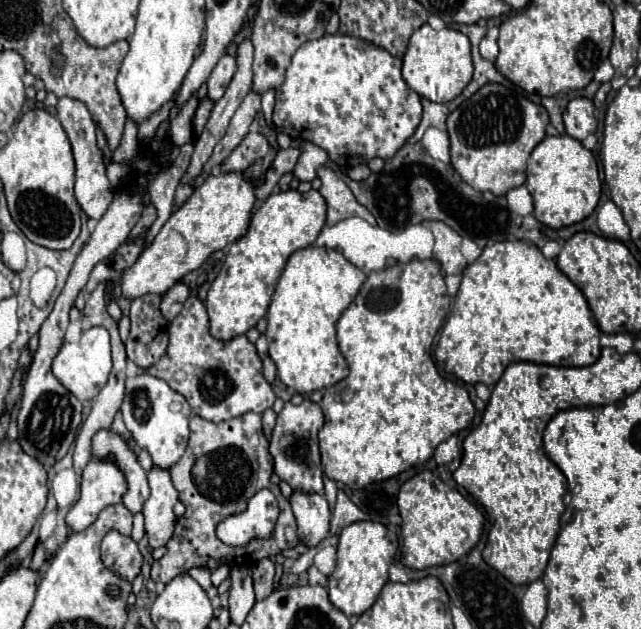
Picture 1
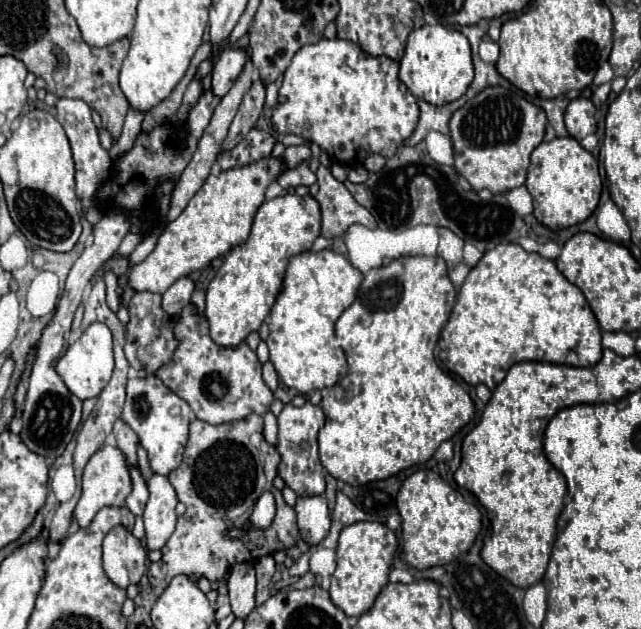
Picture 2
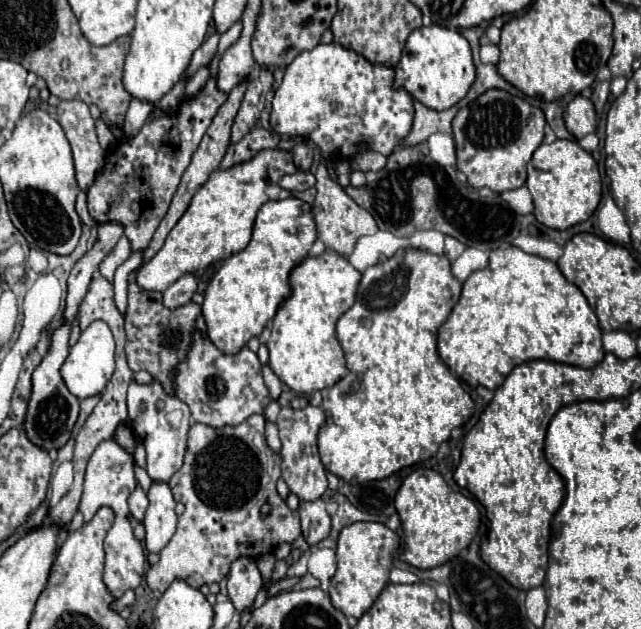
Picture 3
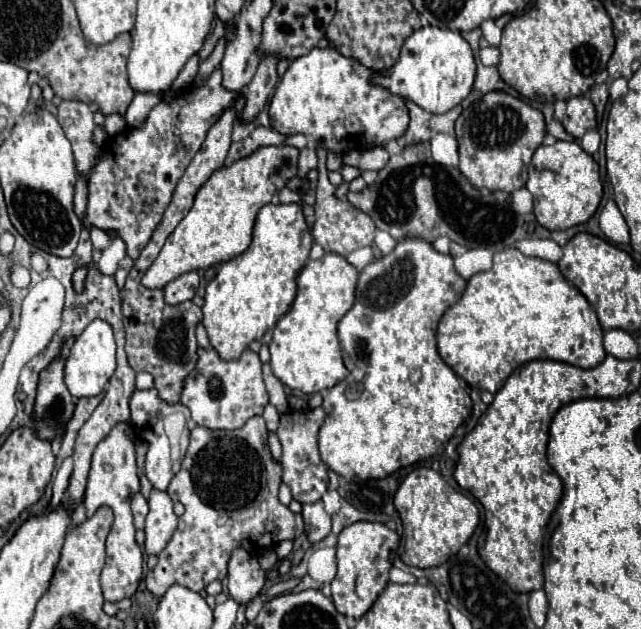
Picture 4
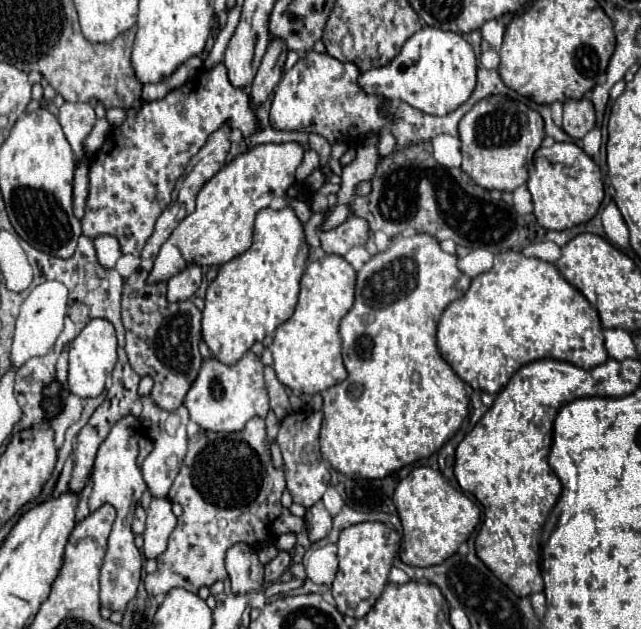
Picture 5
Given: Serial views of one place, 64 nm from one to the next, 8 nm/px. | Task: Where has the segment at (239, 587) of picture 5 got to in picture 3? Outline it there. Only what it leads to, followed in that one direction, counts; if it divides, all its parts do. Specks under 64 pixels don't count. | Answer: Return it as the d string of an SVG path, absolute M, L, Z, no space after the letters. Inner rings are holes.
M240 556L230 564L228 574L228 596L236 610L244 612L262 588L262 574L256 562L248 556Z

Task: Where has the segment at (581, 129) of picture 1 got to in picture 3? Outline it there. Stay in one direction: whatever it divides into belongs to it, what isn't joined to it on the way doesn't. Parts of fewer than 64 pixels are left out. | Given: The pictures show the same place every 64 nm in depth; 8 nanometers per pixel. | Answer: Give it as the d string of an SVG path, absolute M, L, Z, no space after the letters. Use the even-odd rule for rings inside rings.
M576 96L566 112L564 112L564 122L566 122L566 130L576 138L584 138L586 134L596 130L596 112L594 112L594 104L590 98L586 96Z

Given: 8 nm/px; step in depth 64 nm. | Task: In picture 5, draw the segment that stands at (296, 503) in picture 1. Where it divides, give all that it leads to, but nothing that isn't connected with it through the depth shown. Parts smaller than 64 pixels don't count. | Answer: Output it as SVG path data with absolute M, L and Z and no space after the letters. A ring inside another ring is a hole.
M316 502L314 506L310 506L306 510L306 530L308 530L308 538L310 542L318 542L322 538L326 538L326 534L332 528L332 516L328 514L328 510L324 508L322 502Z

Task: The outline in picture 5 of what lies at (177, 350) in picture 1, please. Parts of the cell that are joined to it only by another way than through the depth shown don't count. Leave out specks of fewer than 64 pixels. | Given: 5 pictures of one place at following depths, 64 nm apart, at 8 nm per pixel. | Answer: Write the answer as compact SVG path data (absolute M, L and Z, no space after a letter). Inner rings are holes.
M246 352L234 366L226 366L216 358L204 360L196 382L184 398L184 406L190 412L190 420L210 432L240 432L254 416L266 418L270 412L268 392L262 378L264 364L252 352Z

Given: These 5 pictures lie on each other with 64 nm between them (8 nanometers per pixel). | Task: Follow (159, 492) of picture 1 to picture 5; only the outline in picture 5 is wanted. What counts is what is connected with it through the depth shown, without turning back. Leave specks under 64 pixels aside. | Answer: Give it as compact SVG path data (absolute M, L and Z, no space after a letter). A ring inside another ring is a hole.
M152 498L142 548L146 558L158 558L168 546L168 538L176 528L176 516L170 506L168 498Z

